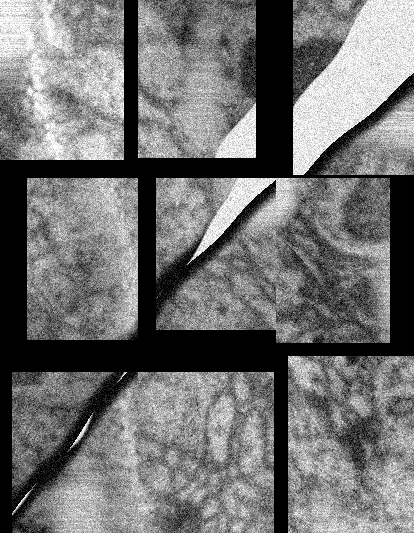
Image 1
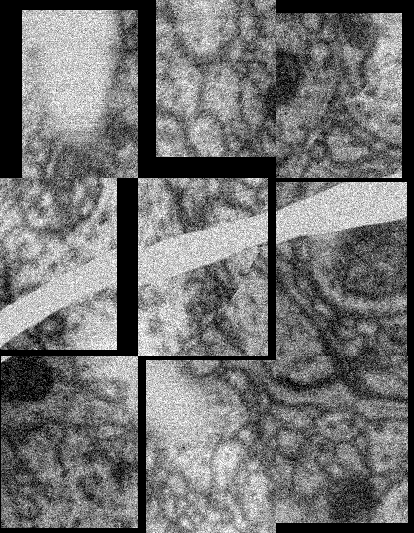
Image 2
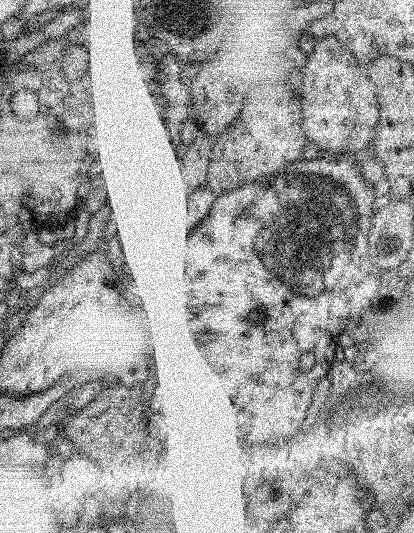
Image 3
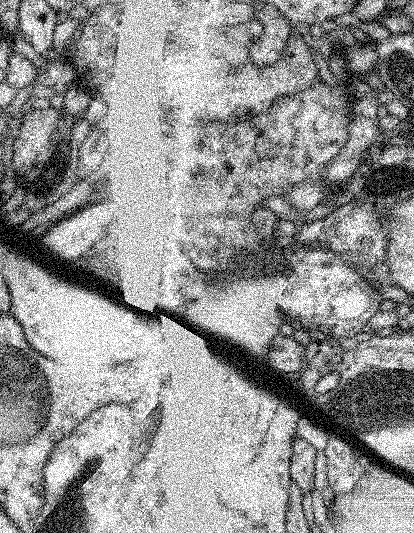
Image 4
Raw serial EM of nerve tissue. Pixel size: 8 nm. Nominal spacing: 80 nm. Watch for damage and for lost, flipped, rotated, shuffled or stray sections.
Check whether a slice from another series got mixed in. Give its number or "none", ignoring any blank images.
4

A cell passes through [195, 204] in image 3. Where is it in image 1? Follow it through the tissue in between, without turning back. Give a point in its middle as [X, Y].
[158, 143]

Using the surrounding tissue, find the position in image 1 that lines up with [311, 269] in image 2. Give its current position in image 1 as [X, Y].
[317, 220]

